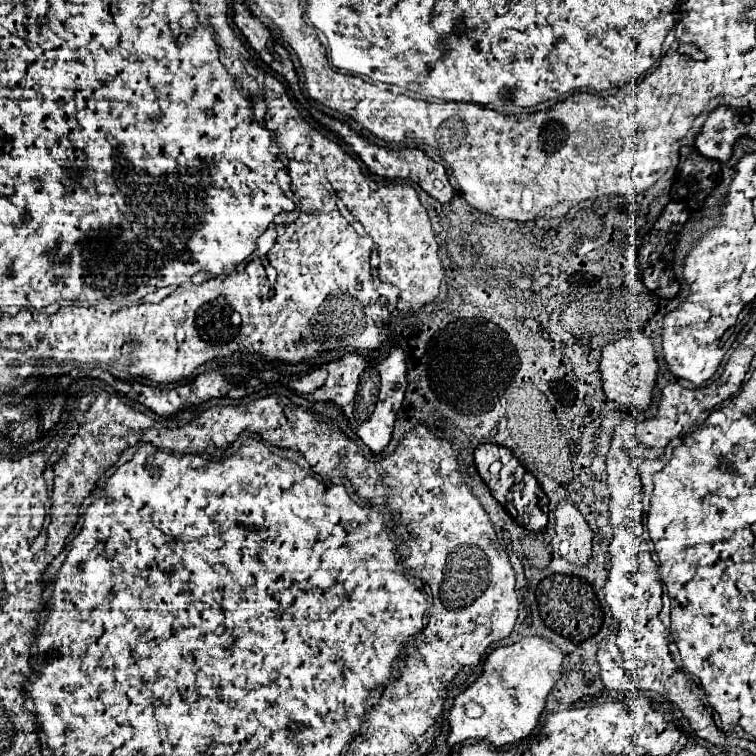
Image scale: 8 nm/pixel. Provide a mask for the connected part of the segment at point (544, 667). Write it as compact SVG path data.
M525 637L519 643L513 643L509 647L497 647L487 657L479 679L455 697L453 707L449 711L447 745L455 747L457 743L463 743L467 739L477 739L477 741L489 741L495 747L503 747L527 737L537 725L539 715L545 707L547 695L551 693L555 681L561 675L561 661L563 661L563 653L559 651L559 647L543 637Z

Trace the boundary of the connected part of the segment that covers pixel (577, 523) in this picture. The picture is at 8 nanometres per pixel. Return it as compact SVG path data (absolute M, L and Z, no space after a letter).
M561 501L557 505L555 521L557 535L551 541L555 553L565 557L573 565L585 567L587 561L591 559L591 539L593 539L587 521L571 501Z

